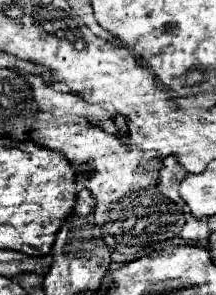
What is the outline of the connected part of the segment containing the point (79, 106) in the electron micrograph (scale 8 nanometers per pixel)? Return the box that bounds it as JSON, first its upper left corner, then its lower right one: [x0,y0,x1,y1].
[25,75,123,135]

